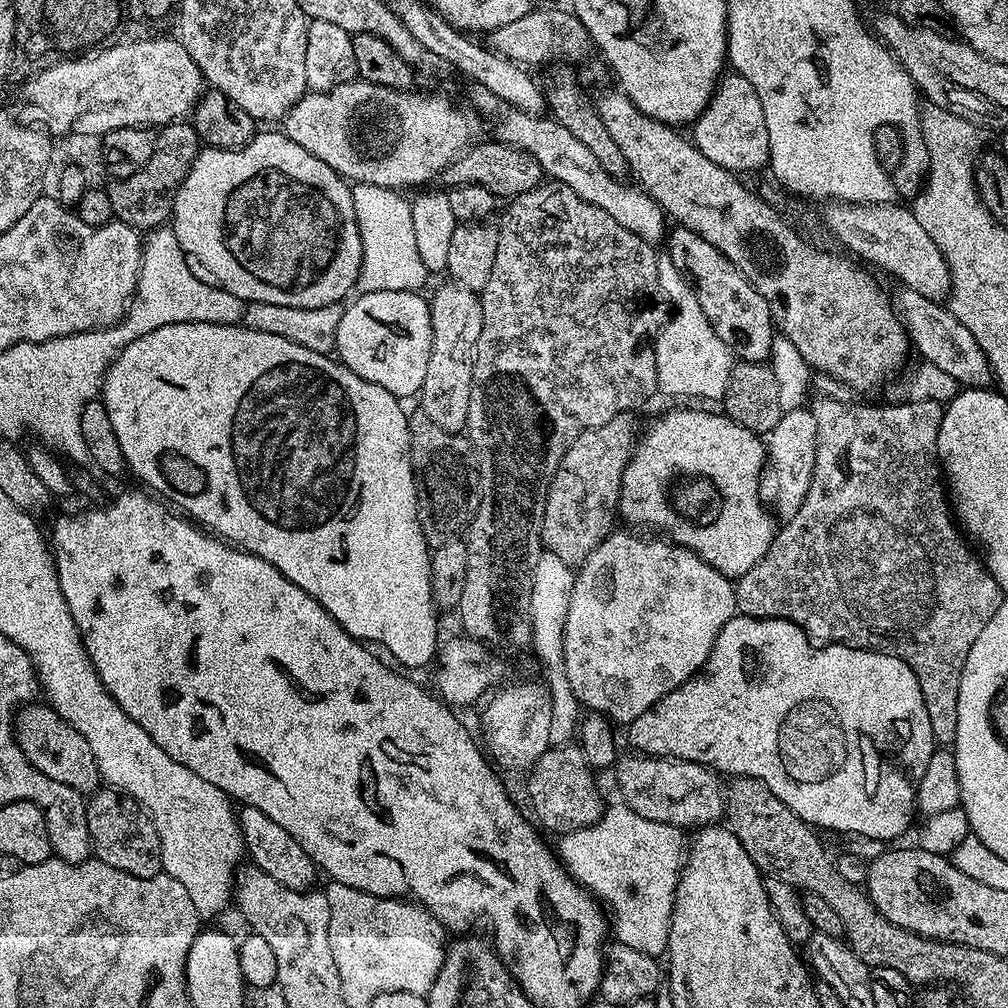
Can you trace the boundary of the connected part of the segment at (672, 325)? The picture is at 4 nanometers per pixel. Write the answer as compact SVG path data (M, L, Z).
M667 254L657 255L656 275L659 291L664 291L677 308L676 317L669 324L667 321L656 337L657 389L668 396L697 396L700 400L723 401L734 363L732 351L718 334L714 334L714 326L706 322L706 314L702 314L702 306L698 306L692 285L682 275L676 261Z

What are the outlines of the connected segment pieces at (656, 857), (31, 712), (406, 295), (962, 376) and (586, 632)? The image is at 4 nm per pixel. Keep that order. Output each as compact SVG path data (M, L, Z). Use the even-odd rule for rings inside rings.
M618 802L618 805L607 807L605 812L601 816L598 823L594 823L589 827L578 828L573 832L563 833L559 837L559 844L556 845L557 856L560 857L561 863L568 869L573 877L581 885L583 885L592 895L603 903L607 902L612 906L614 910L614 916L612 922L612 930L616 937L615 939L626 946L630 946L632 950L638 950L639 953L646 954L647 956L661 957L668 949L670 926L672 925L672 914L674 900L676 898L677 884L680 881L680 869L683 867L683 861L686 854L686 840L683 840L683 831L674 827L672 824L653 822L649 819L642 818L641 815L635 814L630 810L627 804Z
M47 703L23 705L14 717L14 731L22 754L26 754L28 761L46 774L46 778L54 778L54 782L62 782L62 786L70 786L70 790L81 794L91 794L101 787L98 762L94 762L86 738L82 738L82 734L78 734L78 730L67 724Z
M378 290L377 292L366 292L357 295L357 300L349 308L345 307L340 314L336 347L334 349L339 363L346 365L354 374L358 374L358 378L362 378L366 382L374 382L374 386L382 386L382 390L386 390L391 396L397 398L415 397L426 382L426 366L430 363L430 346L432 345L432 310L429 301L425 297L423 300L420 295L419 291L403 292L402 290Z
M903 286L891 293L892 308L896 317L902 322L911 347L920 351L919 359L926 364L938 366L938 370L946 370L950 378L954 378L964 388L988 388L993 383L992 368L983 350L974 342L974 334L954 318L952 309L943 303L922 298L914 290Z
M613 530L588 555L588 559L579 565L578 571L575 573L576 581L570 594L570 610L566 612L566 634L564 635L564 669L577 700L585 709L601 716L607 716L617 725L621 724L620 726L627 726L634 718L649 712L659 700L669 696L675 688L681 688L692 675L699 672L700 667L708 661L710 650L714 646L722 626L726 626L726 622L730 622L733 616L737 615L736 590L729 577L714 570L714 566L707 564L701 556L694 554L689 548L674 544L667 538L653 538L648 534L632 532Z

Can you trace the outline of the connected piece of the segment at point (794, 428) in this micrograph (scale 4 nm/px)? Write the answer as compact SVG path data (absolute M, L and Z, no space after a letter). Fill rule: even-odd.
M807 407L785 412L774 426L774 430L766 436L766 463L760 473L760 499L781 521L787 522L802 510L802 502L806 502L806 490L810 490L810 478L814 474L814 456L818 450L818 426L814 422L814 414Z

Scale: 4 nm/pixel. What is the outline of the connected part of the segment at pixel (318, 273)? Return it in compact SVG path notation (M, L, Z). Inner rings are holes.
M276 130L276 132L257 131L256 137L246 146L234 150L201 147L181 188L177 191L170 217L170 226L176 231L176 237L185 254L191 257L197 265L199 265L198 263L204 264L205 270L209 272L207 275L219 287L234 294L239 300L254 304L274 302L274 306L296 306L298 308L321 308L331 304L340 304L343 296L356 288L356 279L362 266L362 238L356 228L351 187L346 183L344 177L339 176L334 170L330 170L330 166L326 166L326 162L322 162L322 158L314 158L314 154L310 154L310 150L302 150L302 146L298 146L298 142L294 142L280 130Z

